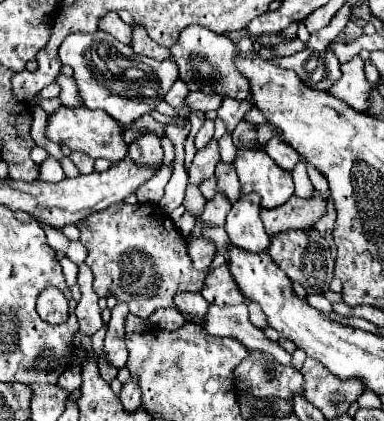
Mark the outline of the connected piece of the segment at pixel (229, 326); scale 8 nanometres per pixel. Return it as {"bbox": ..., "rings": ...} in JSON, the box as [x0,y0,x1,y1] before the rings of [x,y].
{"bbox":[203,303,293,365],"rings":[[[241,303],[237,307],[217,307],[211,305],[205,319],[203,329],[215,337],[235,337],[239,339],[248,350],[259,350],[271,353],[279,363],[291,365],[293,355],[287,353],[277,341],[266,338],[262,329],[249,321],[247,305]]]}

